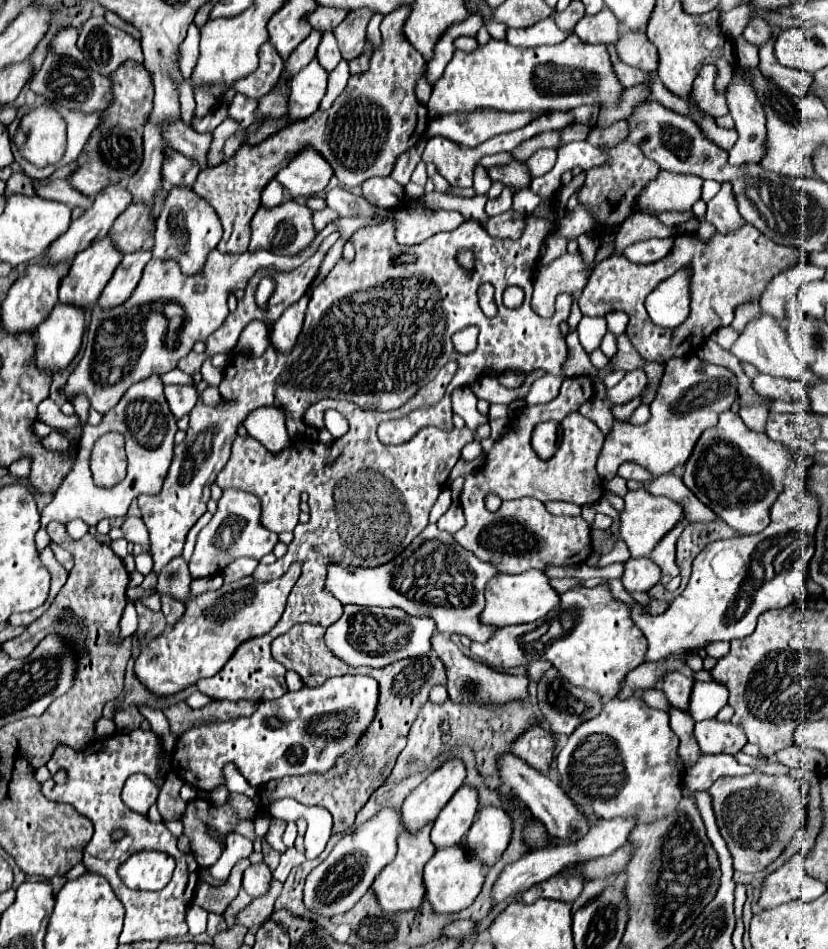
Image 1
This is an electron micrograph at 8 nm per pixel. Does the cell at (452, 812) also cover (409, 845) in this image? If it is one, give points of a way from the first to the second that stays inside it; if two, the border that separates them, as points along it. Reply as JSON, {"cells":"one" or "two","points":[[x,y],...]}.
{"cells":"two","points":[[433,823],[430,840],[432,841],[432,844],[434,845],[434,848],[437,851]]}

